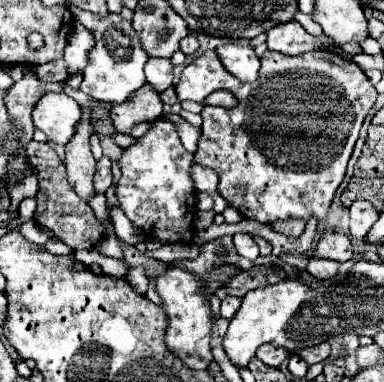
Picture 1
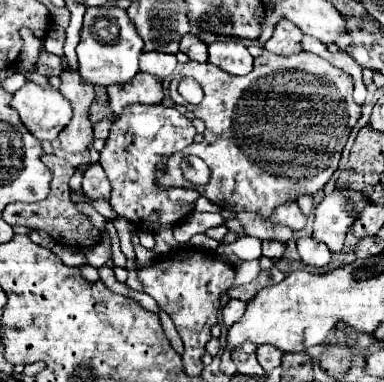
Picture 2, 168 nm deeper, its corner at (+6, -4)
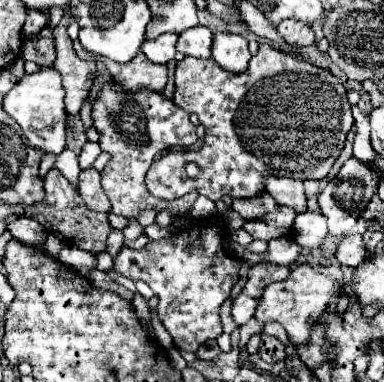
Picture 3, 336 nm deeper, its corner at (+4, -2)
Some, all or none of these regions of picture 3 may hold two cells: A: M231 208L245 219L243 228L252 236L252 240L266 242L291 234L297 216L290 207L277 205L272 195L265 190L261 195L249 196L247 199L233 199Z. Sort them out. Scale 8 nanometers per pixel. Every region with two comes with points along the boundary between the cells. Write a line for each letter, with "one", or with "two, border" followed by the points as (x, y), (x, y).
A: two, border (279, 206), (272, 212), (245, 220)

